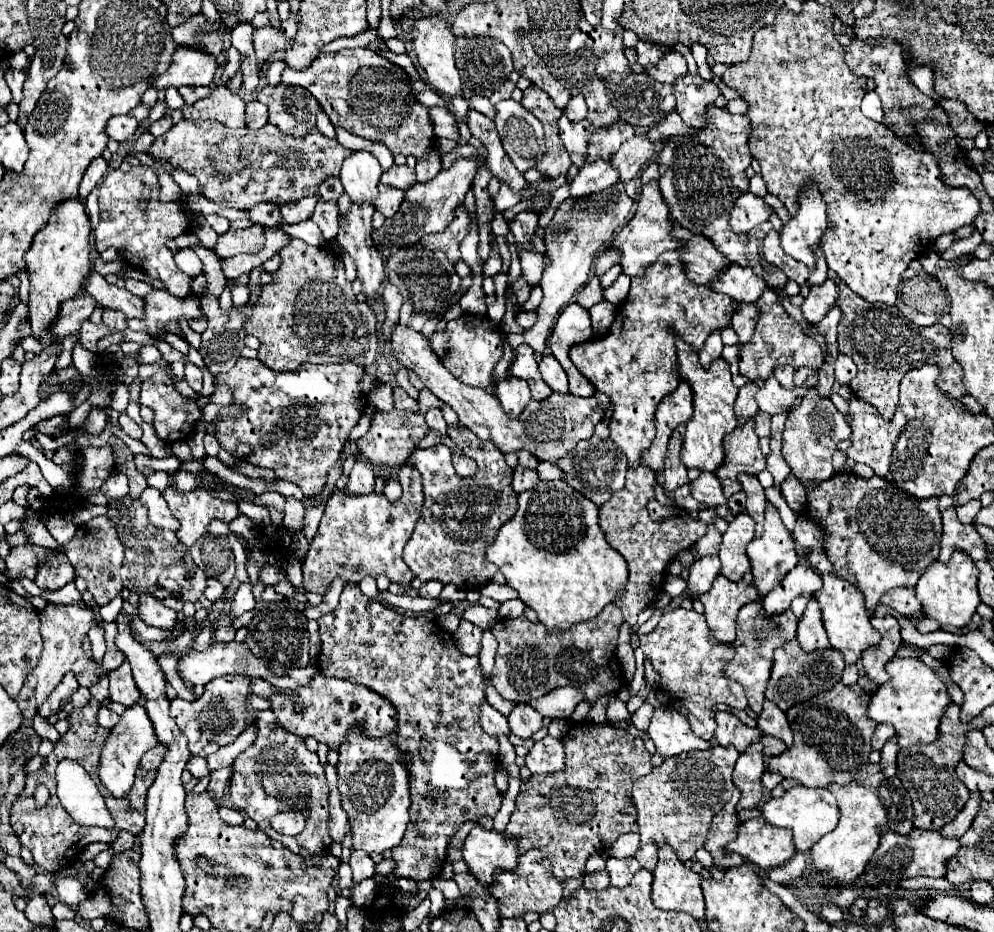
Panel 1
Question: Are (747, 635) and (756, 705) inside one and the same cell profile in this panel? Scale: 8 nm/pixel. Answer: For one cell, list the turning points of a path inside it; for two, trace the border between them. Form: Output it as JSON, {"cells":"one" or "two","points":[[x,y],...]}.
{"cells":"one","points":[[757,670]]}

